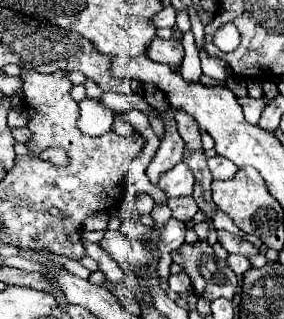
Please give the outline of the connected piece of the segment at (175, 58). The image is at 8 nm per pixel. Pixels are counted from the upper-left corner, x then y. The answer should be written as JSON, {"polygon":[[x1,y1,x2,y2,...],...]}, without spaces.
{"polygon":[[156,37,156,41,152,41,152,45,148,47,148,57,152,57,152,61,166,63,166,65,182,65,184,49,180,41,174,41,174,39,164,41]]}

